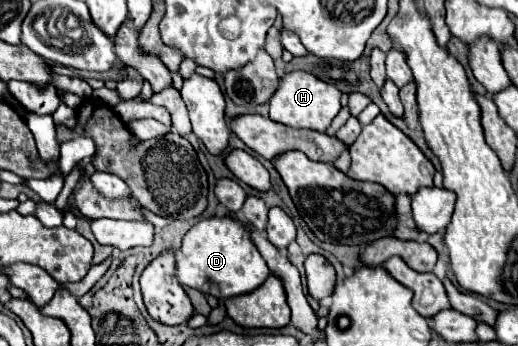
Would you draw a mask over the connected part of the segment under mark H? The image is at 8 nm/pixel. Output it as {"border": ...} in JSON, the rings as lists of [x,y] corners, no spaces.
{"border":[[[289,72],[281,78],[281,84],[273,98],[269,100],[269,118],[291,128],[309,128],[325,132],[331,120],[339,114],[341,108],[341,90],[333,84],[327,84],[307,72]]]}

